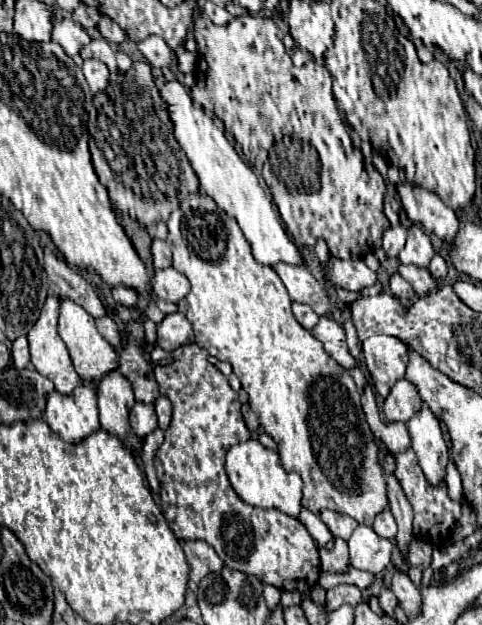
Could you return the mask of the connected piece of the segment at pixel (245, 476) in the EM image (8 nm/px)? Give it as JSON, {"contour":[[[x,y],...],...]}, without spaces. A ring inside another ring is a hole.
{"contour":[[[248,439],[230,447],[226,455],[226,473],[238,493],[238,497],[254,507],[278,509],[290,517],[298,517],[302,505],[302,479],[298,473],[286,473],[276,451],[270,451],[258,443],[258,439]]]}

